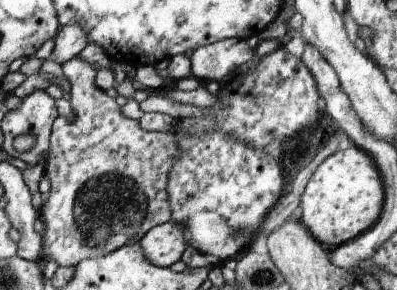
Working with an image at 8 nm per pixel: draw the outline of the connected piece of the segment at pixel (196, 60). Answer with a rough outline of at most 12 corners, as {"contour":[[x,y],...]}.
{"contour":[[243,39],[202,46],[192,76],[219,83],[253,59]]}

